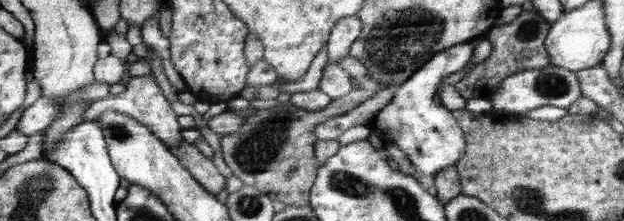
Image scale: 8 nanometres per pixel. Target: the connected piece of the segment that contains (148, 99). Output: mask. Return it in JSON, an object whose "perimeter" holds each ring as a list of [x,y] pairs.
{"perimeter":[[[154,75],[131,78],[128,81],[128,85],[125,86],[126,89],[122,93],[117,95],[108,94],[106,97],[94,101],[87,111],[85,111],[83,121],[90,121],[92,118],[99,117],[99,115],[111,109],[111,111],[117,111],[122,115],[135,119],[138,123],[144,124],[144,127],[150,129],[150,132],[154,136],[159,137],[169,149],[171,147],[178,147],[185,140],[182,135],[182,128],[180,127],[178,116],[162,94],[162,89],[158,86]]]}

